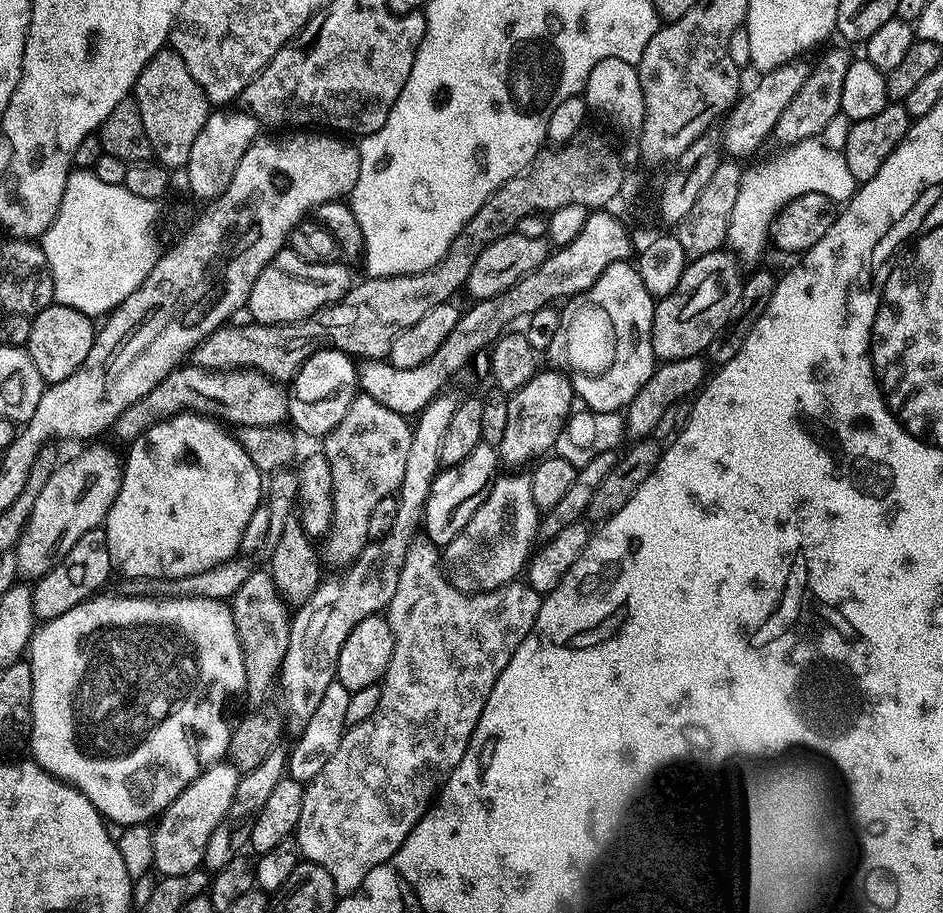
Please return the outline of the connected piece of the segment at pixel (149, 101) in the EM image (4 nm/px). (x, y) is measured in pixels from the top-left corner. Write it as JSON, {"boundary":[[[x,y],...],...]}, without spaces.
{"boundary":[[[161,50],[150,58],[150,62],[138,74],[134,89],[134,99],[142,114],[142,126],[146,126],[146,138],[150,138],[152,155],[155,163],[164,165],[169,170],[183,169],[190,158],[190,149],[198,139],[210,105],[202,86],[194,82],[186,62],[177,52]]]}

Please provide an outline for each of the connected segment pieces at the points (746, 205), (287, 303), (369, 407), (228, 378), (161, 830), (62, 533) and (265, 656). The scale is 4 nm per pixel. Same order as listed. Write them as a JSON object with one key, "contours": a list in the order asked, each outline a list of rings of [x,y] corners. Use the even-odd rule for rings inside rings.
{"contours":[[[[835,116],[814,138],[806,138],[802,142],[785,147],[777,160],[769,164],[760,164],[743,173],[740,178],[738,199],[734,201],[734,210],[730,214],[728,227],[728,244],[731,251],[744,256],[756,256],[769,243],[772,219],[781,212],[788,203],[802,194],[822,194],[834,202],[847,202],[857,190],[854,174],[850,174],[850,166],[846,166],[844,143],[850,127],[847,116]]],[[[282,250],[270,263],[254,278],[254,286],[248,295],[246,312],[249,312],[251,319],[257,324],[299,324],[301,320],[310,318],[319,308],[327,308],[329,304],[337,304],[347,292],[354,286],[352,272],[341,262],[329,262],[319,264],[318,262],[306,262],[298,258],[290,250]]],[[[358,394],[354,402],[350,402],[350,410],[346,410],[346,418],[334,426],[328,435],[323,437],[322,451],[326,462],[330,462],[330,470],[334,478],[334,518],[332,529],[328,532],[326,543],[328,552],[340,563],[347,566],[355,560],[356,555],[363,550],[370,537],[370,513],[374,505],[382,502],[382,498],[396,496],[402,486],[402,473],[406,471],[406,457],[410,451],[413,425],[405,417],[394,410],[382,406],[382,402],[374,402],[374,398]]],[[[179,366],[166,374],[166,378],[162,378],[162,382],[158,382],[158,386],[150,390],[150,394],[142,394],[138,402],[126,406],[126,410],[122,410],[122,414],[118,414],[118,418],[112,423],[111,431],[116,432],[118,439],[131,442],[144,436],[150,426],[178,416],[185,410],[217,414],[223,421],[230,420],[240,428],[283,425],[288,420],[289,393],[280,388],[283,387],[277,381],[251,370],[211,372],[195,366]]],[[[217,762],[207,765],[201,771],[200,776],[194,778],[194,782],[190,782],[190,786],[186,786],[182,790],[182,794],[178,794],[178,798],[174,798],[174,802],[170,802],[167,810],[160,813],[152,828],[154,868],[160,876],[186,874],[190,870],[194,870],[203,865],[204,855],[206,854],[206,842],[210,842],[210,834],[214,834],[214,830],[218,825],[230,815],[236,803],[234,790],[238,790],[240,778],[241,773],[230,762]]],[[[104,448],[80,452],[65,464],[64,461],[57,463],[50,474],[50,482],[42,486],[42,494],[38,494],[38,502],[34,502],[28,525],[16,543],[17,569],[31,578],[45,576],[62,557],[70,554],[70,546],[74,546],[82,534],[101,527],[110,506],[114,506],[114,498],[118,498],[121,471],[121,457]]],[[[268,570],[252,572],[246,582],[243,582],[231,596],[230,607],[237,628],[244,630],[240,634],[240,645],[246,666],[244,692],[246,697],[248,696],[249,705],[258,706],[268,698],[268,691],[277,683],[280,667],[290,646],[293,613],[290,611],[289,602],[284,599],[274,582],[271,571]],[[247,628],[264,628],[264,632],[247,632]]]]}

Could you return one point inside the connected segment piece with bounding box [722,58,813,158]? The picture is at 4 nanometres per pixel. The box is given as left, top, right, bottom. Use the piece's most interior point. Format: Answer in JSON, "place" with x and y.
{"place":[752,119]}

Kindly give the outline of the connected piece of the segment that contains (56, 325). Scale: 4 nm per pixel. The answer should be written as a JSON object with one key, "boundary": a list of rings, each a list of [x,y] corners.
{"boundary":[[[55,302],[45,306],[32,319],[26,351],[45,385],[57,384],[70,378],[70,374],[74,374],[74,370],[86,362],[86,354],[90,354],[90,346],[94,346],[97,331],[93,317]]]}

